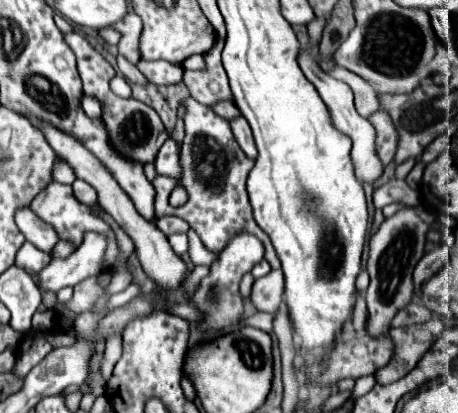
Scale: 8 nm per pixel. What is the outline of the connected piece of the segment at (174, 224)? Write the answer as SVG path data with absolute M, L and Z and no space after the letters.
M174 216L158 218L158 220L156 220L156 226L158 226L166 236L176 234L176 232L188 232L188 230L190 230L188 222L184 222L182 218L174 218Z

